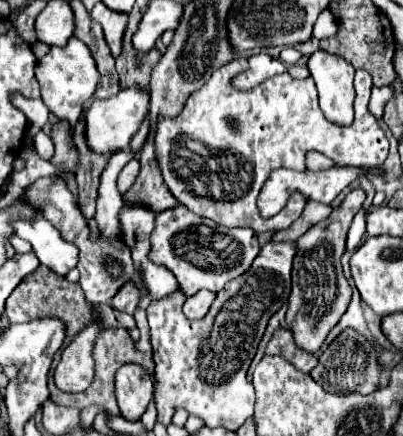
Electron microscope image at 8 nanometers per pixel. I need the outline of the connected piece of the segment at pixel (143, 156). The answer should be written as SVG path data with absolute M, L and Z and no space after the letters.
M150 131L150 139L146 139L146 147L140 151L140 175L130 191L124 195L126 203L144 203L154 211L166 211L170 207L180 205L166 189L162 173L158 171L158 159L154 157L154 131Z

